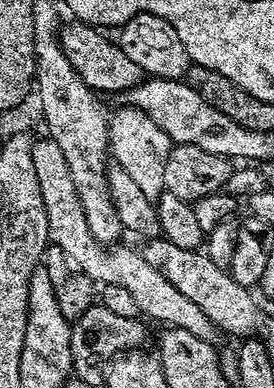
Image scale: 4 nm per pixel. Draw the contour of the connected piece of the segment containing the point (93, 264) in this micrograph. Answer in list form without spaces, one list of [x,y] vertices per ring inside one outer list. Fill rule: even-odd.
[[[50,140],[36,141],[32,145],[31,151],[33,152],[33,164],[37,172],[37,180],[41,184],[41,192],[45,200],[45,216],[49,220],[50,245],[61,248],[61,252],[65,252],[67,259],[82,274],[89,276],[92,282],[103,286],[129,288],[133,300],[137,300],[140,315],[146,316],[148,314],[155,322],[164,322],[162,324],[164,327],[193,332],[193,336],[214,343],[217,327],[213,320],[197,304],[193,304],[193,300],[187,299],[182,292],[177,292],[177,288],[173,284],[169,284],[169,280],[165,280],[165,276],[161,276],[161,272],[157,272],[157,268],[153,268],[153,264],[149,264],[149,260],[145,260],[138,249],[130,250],[129,247],[123,246],[124,244],[115,244],[108,248],[104,243],[96,240],[93,232],[89,232],[89,220],[85,220],[85,208],[81,208],[81,196],[77,196],[77,184],[73,184],[73,176],[69,172],[69,163],[65,161],[65,152],[61,152],[61,148],[57,148],[57,144]]]

